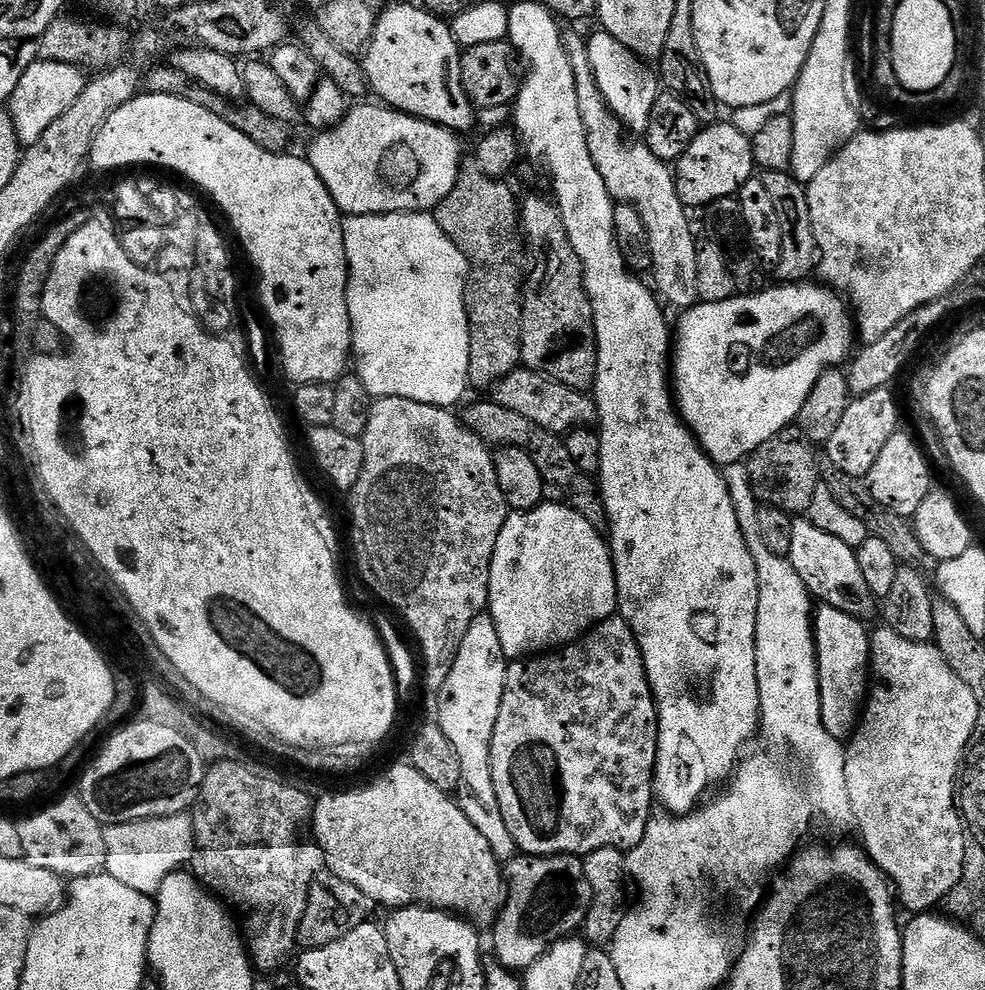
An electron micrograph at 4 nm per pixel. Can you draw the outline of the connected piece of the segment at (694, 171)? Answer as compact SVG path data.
M717 122L701 127L694 142L690 142L686 154L682 154L674 164L678 198L689 210L727 201L728 196L735 197L740 188L753 179L752 170L756 167L751 136L742 134L731 123Z

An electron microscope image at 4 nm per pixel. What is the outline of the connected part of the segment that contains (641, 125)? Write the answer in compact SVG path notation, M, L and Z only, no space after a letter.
M596 30L591 37L587 37L588 53L590 54L590 66L594 78L598 82L598 90L602 90L602 98L608 103L608 109L612 111L620 123L629 133L647 133L650 122L650 110L654 110L654 102L661 95L662 84L657 73L652 72L647 63L639 56L626 50L618 38L610 38L603 30Z

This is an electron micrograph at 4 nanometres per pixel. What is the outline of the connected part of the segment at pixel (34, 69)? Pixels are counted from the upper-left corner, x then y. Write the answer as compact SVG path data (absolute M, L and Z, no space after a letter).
M43 58L31 64L26 74L22 74L10 101L12 121L18 130L21 145L38 142L38 138L42 138L42 134L46 134L46 130L50 130L50 126L54 126L54 122L58 122L58 118L62 118L62 114L70 110L70 106L74 106L78 94L82 94L85 83L85 69Z

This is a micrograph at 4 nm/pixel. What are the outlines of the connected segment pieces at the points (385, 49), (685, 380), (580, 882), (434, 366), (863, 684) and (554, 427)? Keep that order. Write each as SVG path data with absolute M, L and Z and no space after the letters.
M392 4L385 12L379 13L372 41L363 53L362 63L369 89L373 93L377 92L387 107L395 108L408 116L417 116L419 120L429 120L451 132L465 134L471 130L478 112L464 89L461 55L460 44L454 38L451 27L441 17L432 15L420 6L415 8L412 4Z
M781 283L753 296L735 295L726 302L697 302L674 328L670 380L680 416L704 453L717 466L747 461L762 442L797 423L814 382L825 370L840 366L853 355L854 316L849 305L823 283Z
M513 856L506 864L504 907L491 929L495 963L509 972L523 973L531 964L538 962L552 944L583 929L591 905L591 882L586 878L581 857Z
M387 212L381 216L344 216L344 245L346 246L346 258L348 259L348 313L350 314L350 322L352 323L352 356L354 357L354 372L359 376L362 386L366 386L366 390L372 397L379 398L382 396L397 396L398 398L410 398L414 402L422 402L423 404L433 404L439 408L449 410L455 409L456 403L464 396L464 391L469 391L468 371L470 370L470 330L468 329L468 315L466 314L466 306L464 305L464 286L468 282L468 263L462 254L462 250L458 250L458 246L454 246L454 242L450 242L450 238L442 230L442 226L438 226L435 215L427 212Z
M820 604L815 609L812 622L812 637L816 639L816 665L818 666L818 686L820 687L820 697L822 698L822 726L826 726L826 734L830 738L841 742L847 742L852 739L852 733L856 731L856 725L860 723L860 717L864 711L864 706L870 691L870 661L872 659L872 642L869 629L864 629L865 625L850 614L842 614L842 610L834 610L828 604Z
M523 366L497 382L494 399L498 406L506 406L506 410L514 410L514 414L530 418L530 422L558 437L563 437L575 428L586 428L597 423L596 402L587 391L567 388L557 380L549 380L540 372L532 372Z

